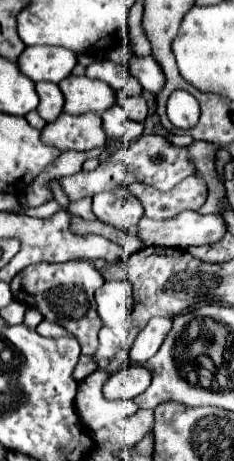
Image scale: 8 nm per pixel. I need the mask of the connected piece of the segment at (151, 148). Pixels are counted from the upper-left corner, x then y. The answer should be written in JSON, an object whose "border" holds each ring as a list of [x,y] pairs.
{"border":[[[143,135],[129,147],[119,149],[113,155],[109,155],[105,161],[99,163],[99,167],[95,171],[79,171],[71,177],[59,177],[57,183],[63,189],[63,193],[69,197],[69,201],[79,201],[83,197],[93,197],[99,191],[125,187],[125,185],[137,183],[137,181],[153,185],[155,189],[161,189],[161,191],[169,191],[179,181],[183,181],[185,177],[189,177],[193,173],[195,173],[195,169],[189,163],[185,147],[173,147],[167,143],[165,137],[159,137],[159,135]]]}

